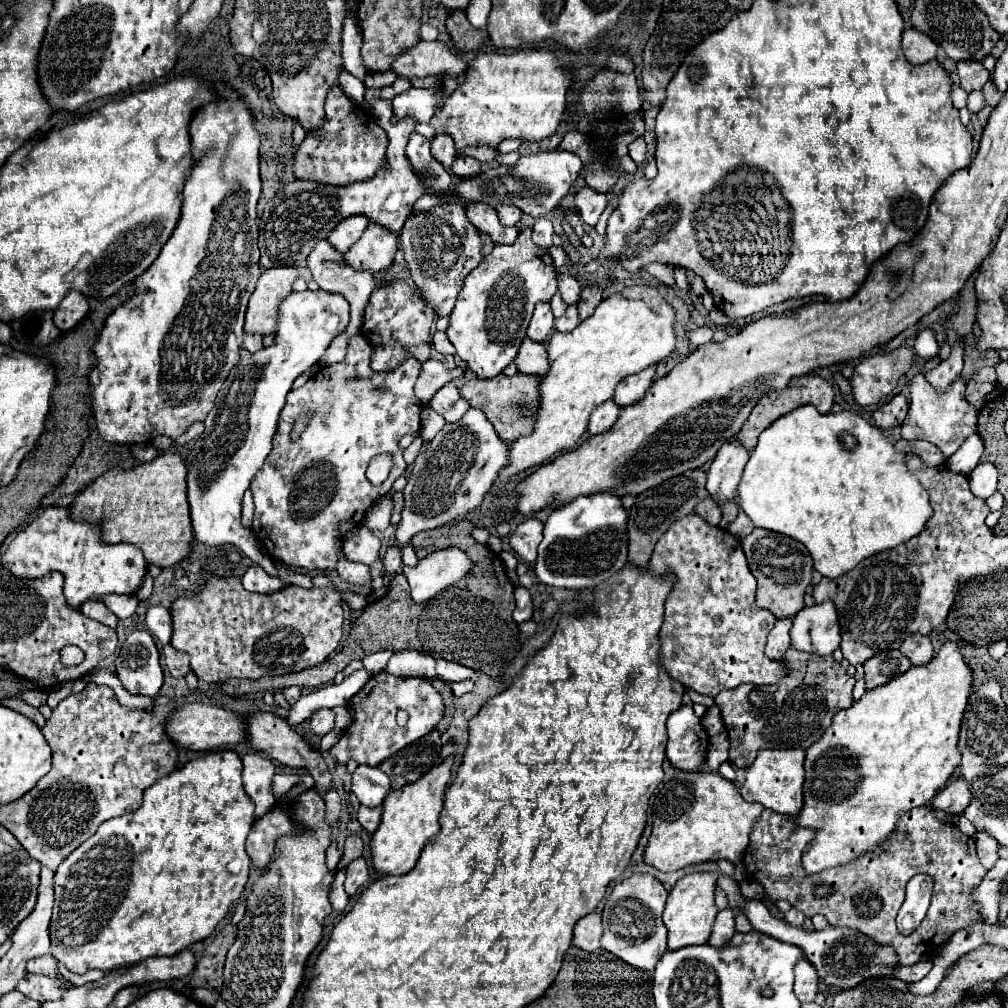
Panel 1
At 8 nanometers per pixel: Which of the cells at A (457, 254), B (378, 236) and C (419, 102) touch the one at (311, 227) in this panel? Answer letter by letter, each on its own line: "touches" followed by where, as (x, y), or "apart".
A: touches (404, 223)
B: touches (384, 226)
C: touches (401, 120)

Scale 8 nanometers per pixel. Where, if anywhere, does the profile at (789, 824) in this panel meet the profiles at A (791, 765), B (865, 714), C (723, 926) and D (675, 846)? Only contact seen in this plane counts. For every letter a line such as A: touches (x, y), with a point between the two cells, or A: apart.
A: touches (778, 812)
B: touches (851, 860)
C: apart
D: touches (750, 834)

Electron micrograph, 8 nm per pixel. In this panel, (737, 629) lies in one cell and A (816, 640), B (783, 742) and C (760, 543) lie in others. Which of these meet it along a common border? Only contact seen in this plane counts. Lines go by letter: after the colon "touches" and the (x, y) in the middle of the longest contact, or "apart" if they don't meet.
A: apart
B: touches (757, 684)
C: touches (756, 582)

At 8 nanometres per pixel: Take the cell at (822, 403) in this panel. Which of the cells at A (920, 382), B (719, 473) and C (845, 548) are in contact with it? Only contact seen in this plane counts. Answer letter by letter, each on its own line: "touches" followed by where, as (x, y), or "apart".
A: apart
B: touches (742, 444)
C: touches (785, 414)

